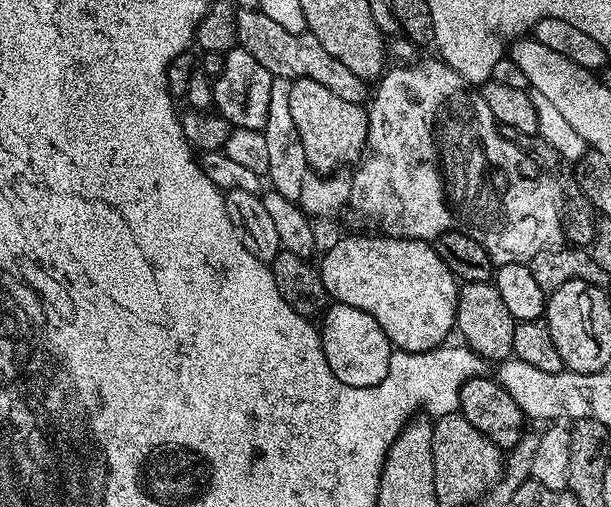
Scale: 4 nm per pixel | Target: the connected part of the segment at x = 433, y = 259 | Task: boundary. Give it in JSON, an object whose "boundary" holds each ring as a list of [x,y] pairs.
{"boundary":[[[372,234],[376,236],[344,236],[337,244],[332,244],[328,248],[328,253],[321,258],[318,263],[318,271],[322,278],[322,286],[326,286],[329,297],[335,303],[345,304],[346,306],[354,306],[358,310],[362,310],[366,314],[370,314],[374,318],[374,322],[378,322],[378,326],[382,326],[382,330],[386,334],[388,341],[392,343],[393,349],[402,352],[429,352],[431,348],[439,348],[449,339],[448,335],[453,335],[456,327],[456,303],[458,302],[458,281],[454,273],[452,273],[446,264],[436,253],[435,247],[427,240],[407,240],[406,238],[398,238],[397,236],[385,236],[383,234]]]}

